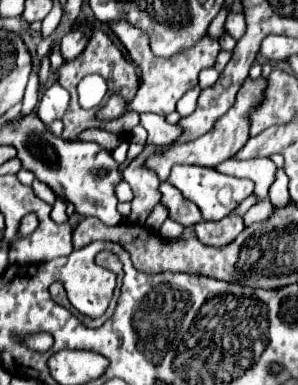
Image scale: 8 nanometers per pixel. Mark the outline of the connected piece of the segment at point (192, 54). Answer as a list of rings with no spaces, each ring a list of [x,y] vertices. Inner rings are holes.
[[[124,20],[110,24],[110,28],[114,30],[114,34],[120,38],[120,42],[124,44],[124,48],[132,56],[132,60],[142,70],[142,84],[140,84],[140,90],[138,90],[136,98],[130,104],[124,104],[124,100],[120,96],[112,95],[108,104],[98,112],[100,120],[116,118],[116,116],[120,116],[126,110],[136,110],[138,114],[142,114],[142,112],[154,112],[154,114],[160,114],[160,116],[166,116],[166,114],[174,112],[176,102],[182,98],[182,94],[188,92],[190,88],[194,88],[198,84],[200,70],[214,66],[216,56],[220,52],[220,44],[216,40],[204,36],[200,40],[200,44],[196,44],[194,48],[184,50],[184,52],[180,52],[180,54],[176,54],[172,58],[160,58],[160,56],[152,54],[150,44],[148,44],[148,36],[140,28],[136,28],[132,24],[126,24]]]

